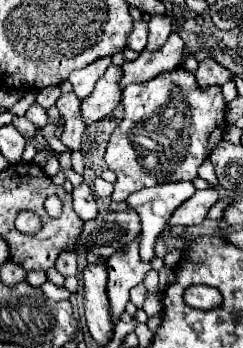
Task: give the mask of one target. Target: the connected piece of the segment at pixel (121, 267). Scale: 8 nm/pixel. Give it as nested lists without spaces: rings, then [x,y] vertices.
[[[134,240],[128,248],[116,252],[108,266],[108,300],[112,322],[116,324],[130,300],[130,290],[144,282],[144,276],[152,270],[150,262],[144,262],[138,254],[138,240]]]

